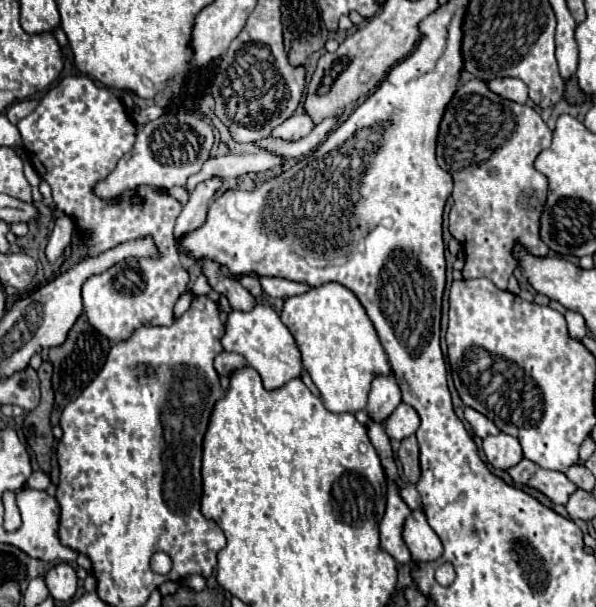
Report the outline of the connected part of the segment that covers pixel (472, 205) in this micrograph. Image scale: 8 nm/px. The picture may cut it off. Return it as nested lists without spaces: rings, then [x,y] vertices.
[[[468,80],[462,82],[452,96],[450,104],[444,110],[444,118],[440,122],[438,132],[438,146],[436,146],[436,160],[438,166],[452,174],[454,178],[454,206],[450,210],[450,234],[460,240],[466,264],[464,264],[464,278],[488,278],[492,280],[500,290],[506,290],[508,278],[518,266],[518,260],[512,256],[514,246],[526,248],[528,254],[542,258],[548,256],[548,248],[544,248],[544,242],[538,236],[538,220],[540,212],[546,200],[548,180],[534,168],[536,156],[548,148],[552,142],[552,130],[544,124],[540,114],[530,108],[516,104],[512,100],[506,100],[498,94],[494,94],[484,80]]]

